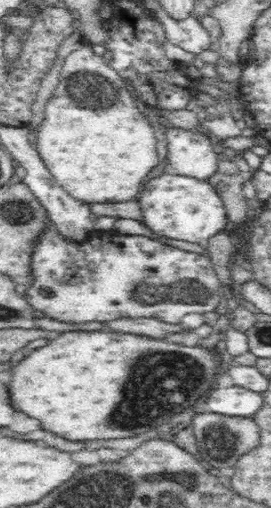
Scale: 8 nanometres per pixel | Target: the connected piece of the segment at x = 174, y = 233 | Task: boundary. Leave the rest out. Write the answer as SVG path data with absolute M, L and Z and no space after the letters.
M163 173L148 182L142 198L138 201L142 210L139 221L156 238L205 245L213 234L224 229L227 224L227 213L220 195L216 194L209 182L195 178Z

